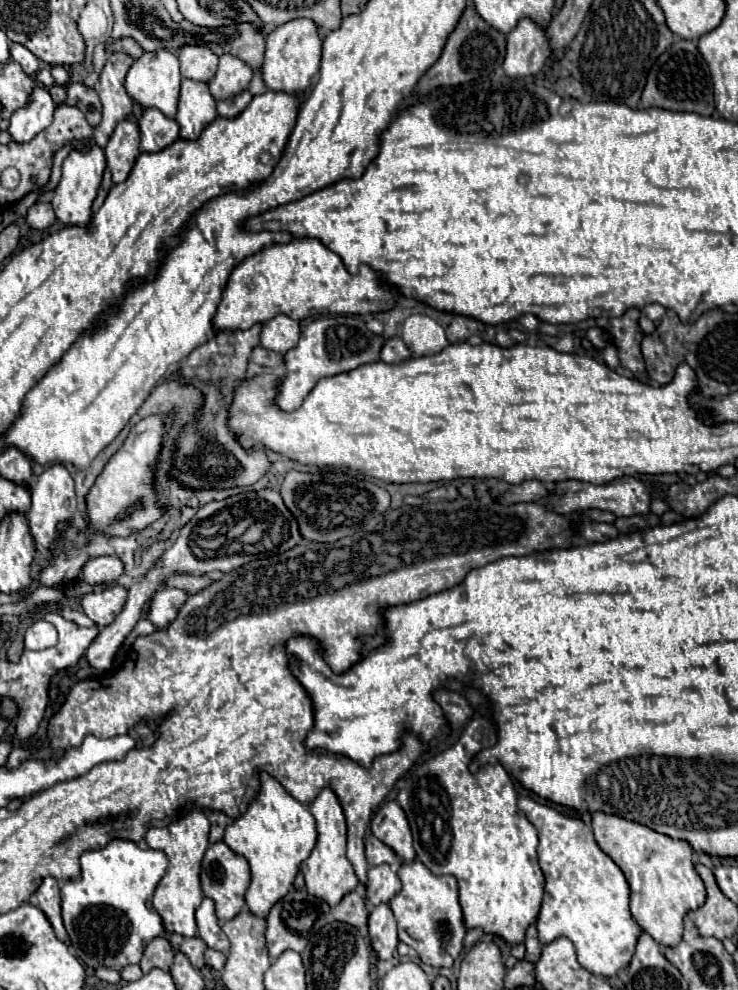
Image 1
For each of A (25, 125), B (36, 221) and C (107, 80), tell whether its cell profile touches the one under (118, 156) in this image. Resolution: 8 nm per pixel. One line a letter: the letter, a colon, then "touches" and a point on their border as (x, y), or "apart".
A: apart
B: apart
C: touches (114, 128)

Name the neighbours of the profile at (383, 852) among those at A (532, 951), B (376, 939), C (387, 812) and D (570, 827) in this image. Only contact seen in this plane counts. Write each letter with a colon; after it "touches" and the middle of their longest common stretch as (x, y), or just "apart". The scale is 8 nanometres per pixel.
A: apart
B: apart
C: touches (387, 846)
D: apart

